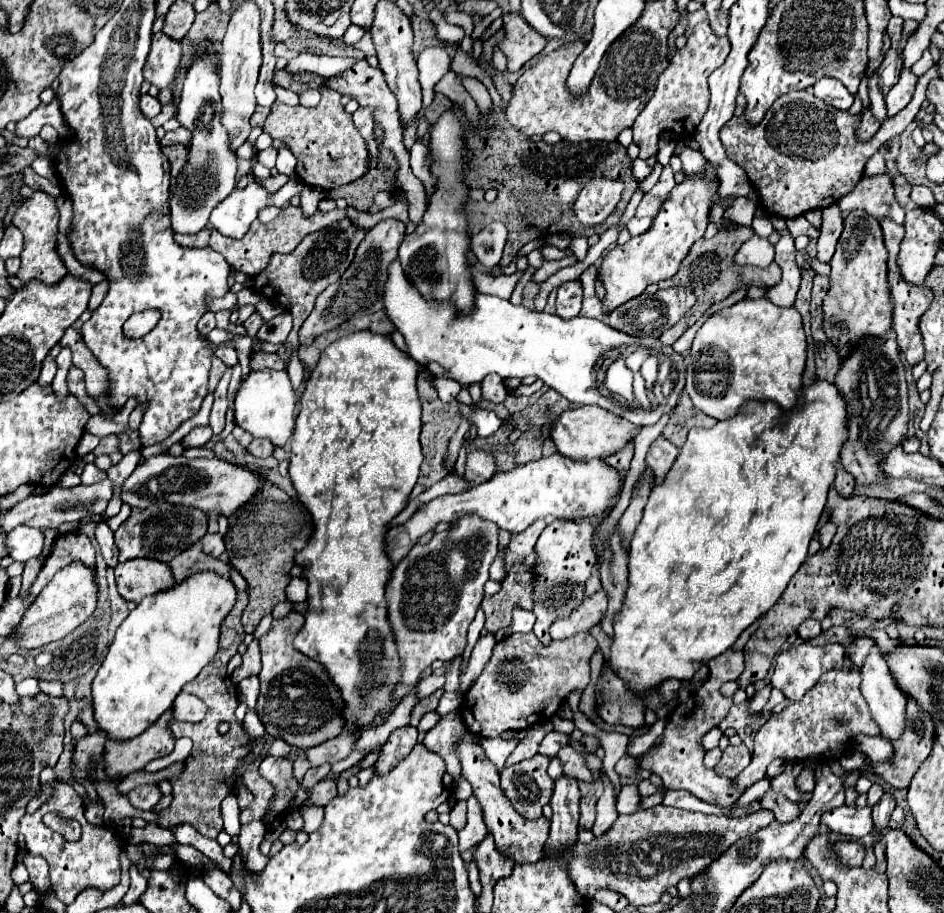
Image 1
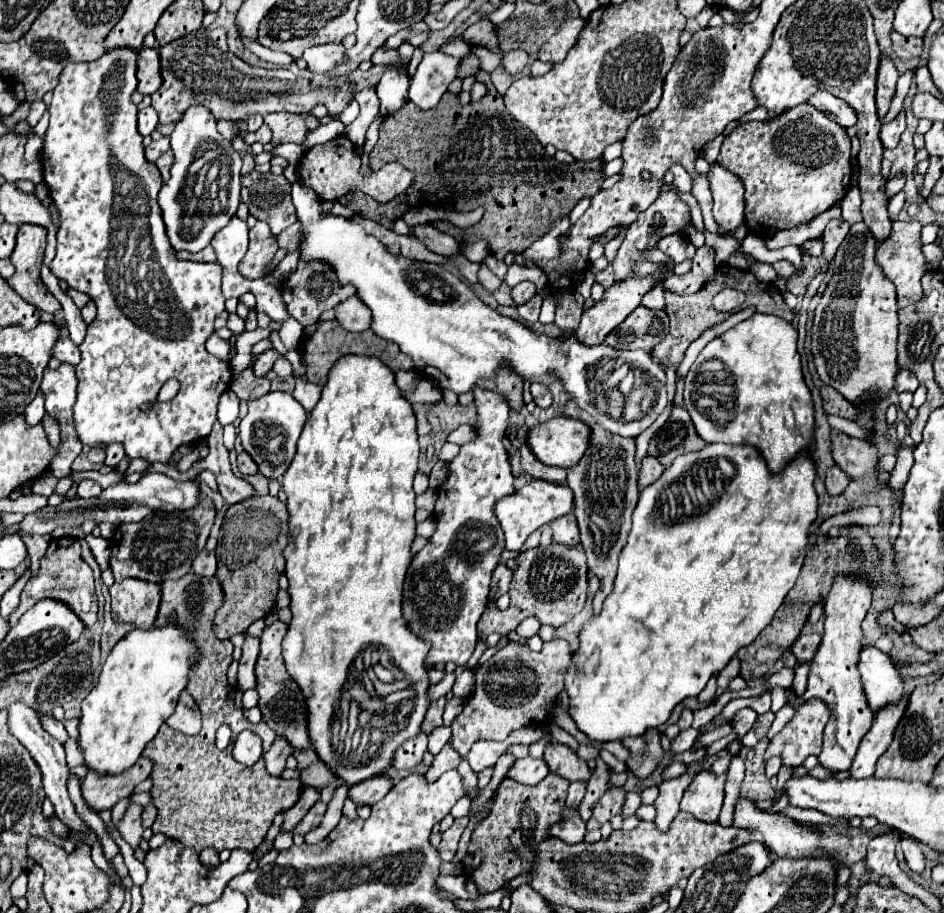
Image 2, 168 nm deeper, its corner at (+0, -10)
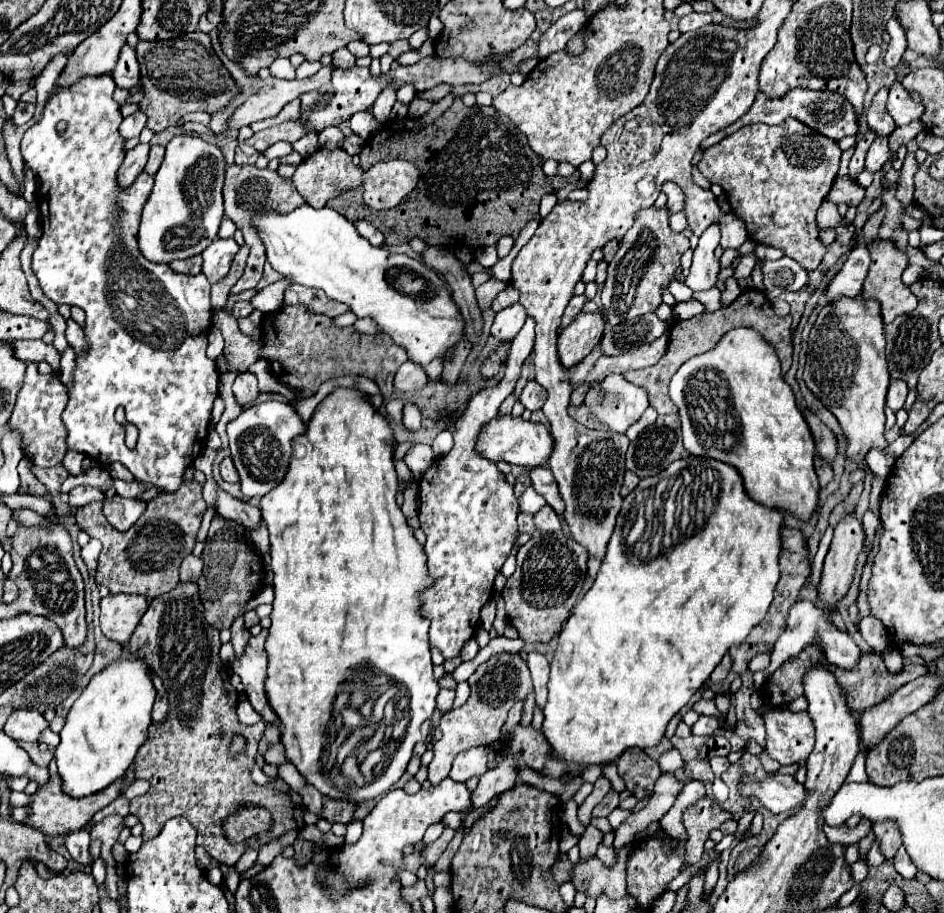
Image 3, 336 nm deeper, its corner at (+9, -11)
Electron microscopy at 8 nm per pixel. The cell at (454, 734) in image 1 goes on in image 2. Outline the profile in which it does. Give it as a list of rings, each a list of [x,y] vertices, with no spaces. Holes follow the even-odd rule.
[[[448,742],[448,744],[442,748],[442,752],[434,756],[434,762],[432,762],[432,766],[428,768],[428,772],[426,772],[426,780],[436,780],[436,778],[438,778],[440,774],[444,774],[446,770],[458,768],[460,762],[462,762],[460,754],[456,754],[454,746],[450,746],[450,742]]]

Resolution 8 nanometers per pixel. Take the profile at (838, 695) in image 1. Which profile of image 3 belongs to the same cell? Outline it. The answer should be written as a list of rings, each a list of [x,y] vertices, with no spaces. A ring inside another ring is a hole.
[[[771,709],[763,715],[767,727],[767,753],[781,765],[807,759],[815,745],[815,725],[809,713]]]

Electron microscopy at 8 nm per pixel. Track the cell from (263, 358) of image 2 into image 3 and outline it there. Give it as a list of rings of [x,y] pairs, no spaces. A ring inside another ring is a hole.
[[[241,373],[241,375],[235,379],[235,383],[233,383],[233,395],[235,395],[235,401],[237,401],[241,407],[251,405],[251,403],[259,397],[257,377],[251,375],[251,373]]]

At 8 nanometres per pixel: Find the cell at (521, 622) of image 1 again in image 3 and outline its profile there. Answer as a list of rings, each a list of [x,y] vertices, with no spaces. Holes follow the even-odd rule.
[[[529,653],[527,655],[527,665],[533,677],[533,687],[535,687],[535,697],[537,705],[543,707],[547,701],[547,683],[549,683],[549,661],[541,653]]]

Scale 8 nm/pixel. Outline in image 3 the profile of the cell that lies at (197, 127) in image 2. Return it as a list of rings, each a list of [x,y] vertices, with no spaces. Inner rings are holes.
[[[189,133],[177,135],[171,139],[165,151],[163,165],[159,167],[155,175],[155,187],[145,203],[143,209],[143,219],[141,219],[141,229],[137,235],[139,251],[151,261],[151,263],[171,263],[175,259],[189,259],[193,255],[199,255],[201,251],[207,249],[217,237],[219,223],[223,217],[223,177],[225,177],[225,161],[221,155],[221,149],[205,143],[199,137],[193,137]]]

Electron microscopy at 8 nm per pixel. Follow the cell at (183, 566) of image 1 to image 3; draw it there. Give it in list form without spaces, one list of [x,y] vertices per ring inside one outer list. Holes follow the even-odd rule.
[[[179,583],[173,591],[167,595],[153,599],[149,603],[149,609],[145,611],[141,623],[137,625],[135,633],[131,635],[129,649],[143,659],[149,669],[161,677],[167,695],[169,695],[169,713],[163,723],[153,723],[149,727],[149,737],[139,749],[135,757],[135,775],[137,779],[147,779],[151,783],[151,789],[143,797],[131,799],[129,813],[135,815],[143,823],[143,841],[149,841],[159,835],[163,825],[173,819],[173,817],[185,817],[197,831],[199,831],[199,845],[219,863],[233,867],[237,859],[245,851],[223,851],[223,835],[221,835],[221,825],[223,819],[231,813],[237,811],[239,803],[251,803],[265,807],[273,815],[273,829],[263,837],[263,843],[275,841],[287,831],[301,831],[305,827],[303,813],[305,805],[301,801],[301,795],[295,793],[285,781],[271,781],[267,785],[257,785],[251,779],[251,767],[255,765],[255,753],[257,753],[257,743],[265,731],[265,721],[259,721],[255,725],[243,725],[237,719],[237,691],[229,683],[229,669],[225,663],[219,659],[219,631],[211,629],[209,623],[203,619],[203,605],[199,601],[197,585],[195,583]],[[235,735],[245,737],[247,747],[243,753],[237,757],[229,753],[231,739]]]

